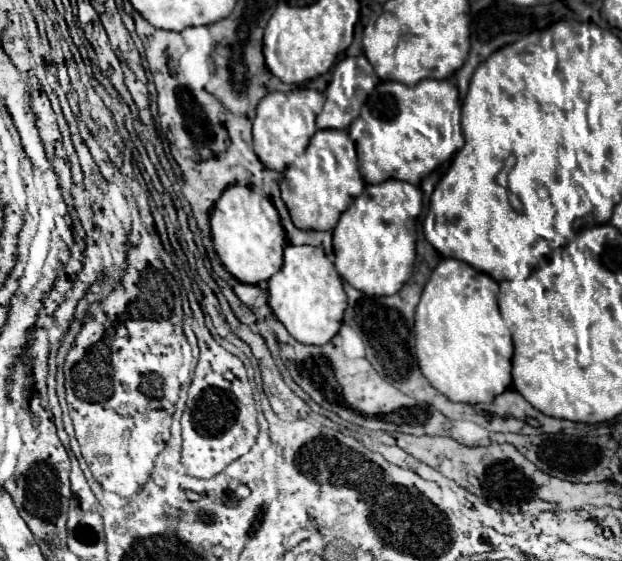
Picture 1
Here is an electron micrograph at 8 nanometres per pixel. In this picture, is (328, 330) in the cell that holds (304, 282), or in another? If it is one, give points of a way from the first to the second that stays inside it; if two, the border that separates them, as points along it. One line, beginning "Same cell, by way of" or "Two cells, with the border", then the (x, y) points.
Same cell, by way of (305, 307)

